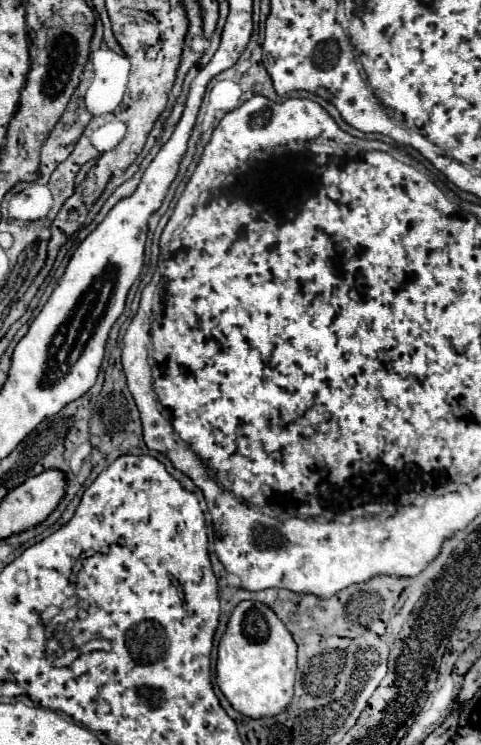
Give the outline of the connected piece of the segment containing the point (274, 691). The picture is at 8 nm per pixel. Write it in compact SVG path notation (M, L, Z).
M240 602L218 644L216 684L228 702L248 718L280 714L292 700L296 676L296 642L284 622L262 602Z

